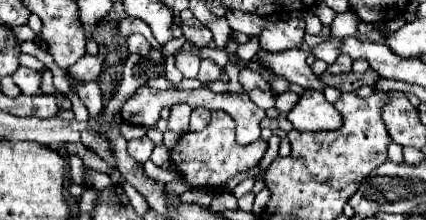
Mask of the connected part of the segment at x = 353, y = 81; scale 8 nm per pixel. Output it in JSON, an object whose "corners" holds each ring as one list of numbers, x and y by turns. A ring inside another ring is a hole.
{"corners":[[369,69,367,73,341,73,341,75,333,75,333,73,321,73,319,75,321,81,329,87,337,87,339,91,355,91,361,85,375,85,379,81,379,75,373,75,373,71]]}

